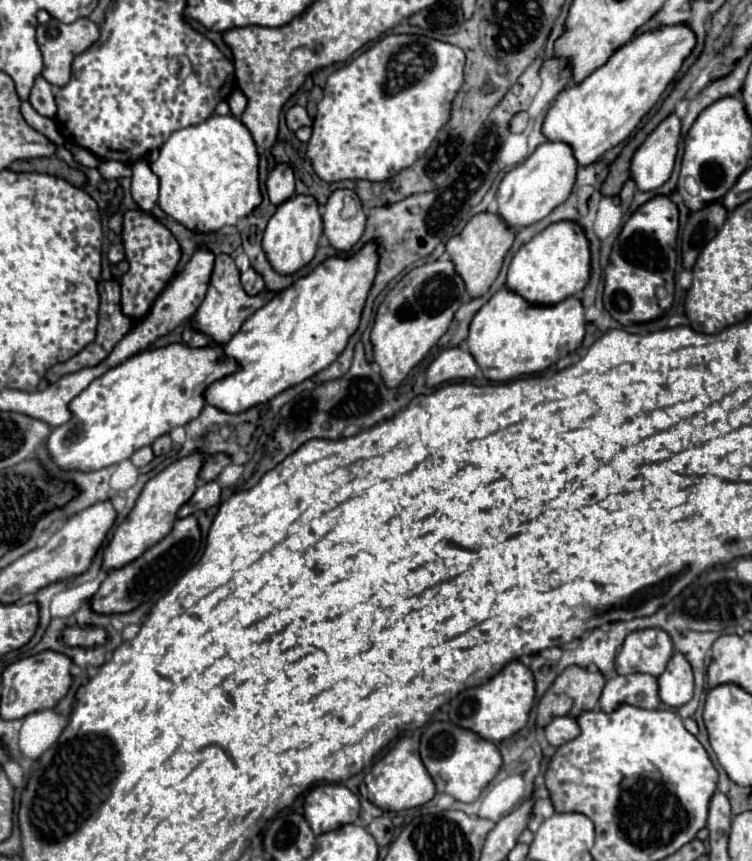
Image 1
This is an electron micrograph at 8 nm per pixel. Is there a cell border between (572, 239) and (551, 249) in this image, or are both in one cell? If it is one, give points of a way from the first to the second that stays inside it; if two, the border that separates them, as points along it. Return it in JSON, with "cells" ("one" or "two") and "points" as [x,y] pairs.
{"cells":"one","points":[[564,244]]}

